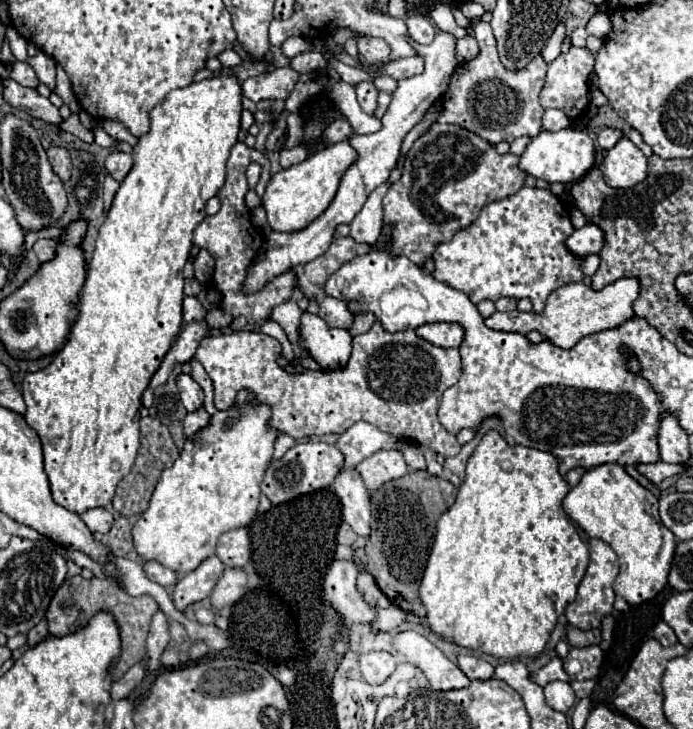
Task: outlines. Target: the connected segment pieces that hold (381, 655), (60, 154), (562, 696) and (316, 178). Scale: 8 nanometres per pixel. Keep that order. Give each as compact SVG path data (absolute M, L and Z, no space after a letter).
M372 651L358 657L360 673L370 685L382 685L396 669L396 657L386 651Z
M50 147L48 149L48 159L52 163L52 169L54 173L62 179L62 181L68 181L70 179L70 169L72 169L72 163L70 163L70 153L66 147Z
M550 681L544 687L544 695L546 695L546 703L554 711L560 711L560 713L566 713L574 705L574 701L576 701L574 689L566 681Z
M342 141L342 143L328 145L326 149L308 157L306 161L276 173L270 179L266 193L262 197L262 205L266 209L270 227L278 233L294 233L310 225L318 215L326 211L326 207L330 205L330 201L338 191L342 173L352 165L354 159L356 159L354 149L348 145L348 141Z

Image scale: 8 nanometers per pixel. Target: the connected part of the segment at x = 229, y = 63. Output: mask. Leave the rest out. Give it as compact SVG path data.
M232 49L222 51L222 53L218 55L218 61L220 61L224 67L234 67L234 65L240 65L242 63L241 57L236 55Z

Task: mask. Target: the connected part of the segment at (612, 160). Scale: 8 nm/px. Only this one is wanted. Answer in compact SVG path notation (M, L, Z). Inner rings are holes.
M622 137L604 157L604 181L614 189L634 187L646 179L646 165L644 153L630 139Z

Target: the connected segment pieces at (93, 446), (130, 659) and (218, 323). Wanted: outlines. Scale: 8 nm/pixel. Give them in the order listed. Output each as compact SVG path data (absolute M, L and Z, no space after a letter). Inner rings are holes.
M214 75L210 79L204 79L200 83L190 83L184 89L174 89L168 93L166 101L158 107L152 109L150 113L150 131L142 137L138 137L138 143L134 145L132 157L134 157L134 167L132 171L126 175L126 179L120 183L120 189L114 197L114 203L106 215L106 221L100 227L98 239L96 239L96 249L92 255L92 261L88 265L88 277L86 283L82 287L80 293L80 315L78 321L72 327L70 339L66 343L64 349L60 349L52 363L38 371L38 373L28 373L22 381L22 393L24 393L24 401L26 401L26 423L38 433L40 443L42 443L42 451L44 451L44 469L50 481L50 489L52 489L52 497L58 505L66 507L72 513L82 515L86 509L92 507L106 507L112 497L114 497L114 489L120 483L120 479L124 475L130 473L130 467L134 465L136 453L138 453L138 423L140 423L140 407L142 407L142 393L148 389L150 385L150 377L160 369L166 353L172 349L172 343L176 339L176 335L182 329L182 299L184 299L184 275L182 269L188 261L190 255L190 247L192 247L192 231L194 227L206 217L204 213L204 205L210 197L214 197L218 193L218 189L224 185L224 177L226 177L226 161L230 155L232 145L238 141L238 131L240 131L240 113L242 113L242 87L240 87L240 79L232 77L232 75Z
M76 575L72 579L66 579L50 601L50 607L46 611L48 635L50 637L64 637L68 633L72 633L74 629L86 627L90 623L90 617L94 617L96 613L108 611L116 619L116 625L120 629L120 639L122 639L122 655L120 655L118 663L112 667L112 681L118 681L132 665L136 665L144 659L150 619L158 609L160 609L158 603L150 595L130 597L128 593L124 593L120 587L116 587L114 583L110 583L106 579L98 579L98 577L84 579L82 575Z
M212 309L208 315L206 315L206 321L210 327L214 329L222 329L226 325L230 325L234 321L234 317L230 313L226 313L224 309Z

